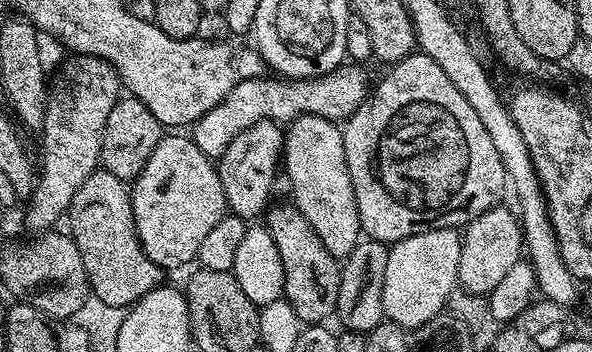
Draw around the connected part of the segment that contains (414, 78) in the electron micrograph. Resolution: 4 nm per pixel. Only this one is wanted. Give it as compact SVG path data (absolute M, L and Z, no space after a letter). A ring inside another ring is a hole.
M417 50L404 56L402 60L398 60L388 71L389 73L378 84L376 81L375 87L361 103L359 110L355 110L355 114L344 121L343 146L347 150L347 170L351 174L351 186L355 190L355 202L359 206L362 233L370 240L378 240L390 245L403 238L411 238L411 234L423 234L427 230L439 230L440 228L460 229L471 223L476 216L483 214L500 201L497 199L500 198L501 191L507 188L507 177L499 153L495 150L494 143L491 142L491 134L487 134L483 122L479 120L470 103L463 98L463 94L455 88L454 83L447 78L446 74L443 74L443 69L438 62Z

